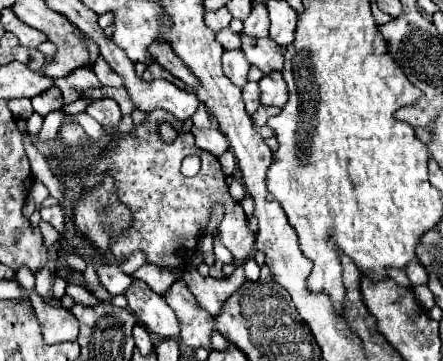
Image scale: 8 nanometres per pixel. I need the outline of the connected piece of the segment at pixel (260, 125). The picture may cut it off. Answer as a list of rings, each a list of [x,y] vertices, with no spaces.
[[[259,106],[259,108],[265,108],[265,110],[257,110],[255,114],[253,114],[253,126],[255,126],[255,130],[263,136],[263,138],[271,138],[273,136],[273,130],[269,130],[269,126],[267,126],[267,118],[269,116],[275,116],[277,112],[279,112],[279,108],[275,108],[275,106]]]

